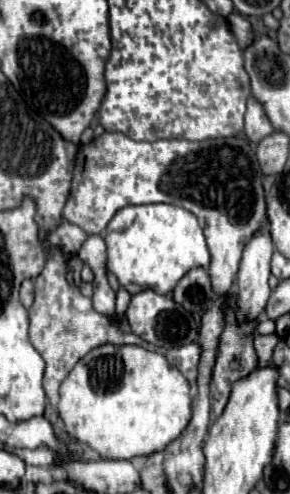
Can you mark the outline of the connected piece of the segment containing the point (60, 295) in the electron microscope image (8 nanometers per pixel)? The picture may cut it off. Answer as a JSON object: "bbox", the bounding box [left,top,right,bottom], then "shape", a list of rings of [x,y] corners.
{"bbox":[29,249,203,405],"shape":[[[51,249],[49,251],[49,259],[45,263],[45,269],[35,279],[35,303],[29,309],[29,319],[31,319],[29,339],[31,339],[33,347],[41,353],[45,363],[47,363],[45,375],[43,375],[43,389],[45,389],[47,399],[49,399],[51,405],[57,405],[57,401],[59,401],[59,385],[67,377],[67,373],[73,369],[73,365],[83,355],[87,355],[91,349],[95,349],[95,347],[99,347],[103,343],[111,343],[111,345],[129,343],[129,345],[139,345],[139,347],[163,353],[163,355],[167,355],[169,363],[173,367],[177,367],[187,377],[187,381],[191,385],[197,383],[199,359],[201,359],[201,351],[203,351],[199,343],[189,343],[189,345],[165,351],[165,349],[161,349],[157,345],[151,345],[151,343],[143,341],[135,333],[121,333],[113,319],[97,313],[93,309],[93,305],[91,305],[91,299],[83,297],[77,287],[67,283],[65,275],[67,275],[67,257],[61,255],[59,251],[55,251],[55,249]]]}

